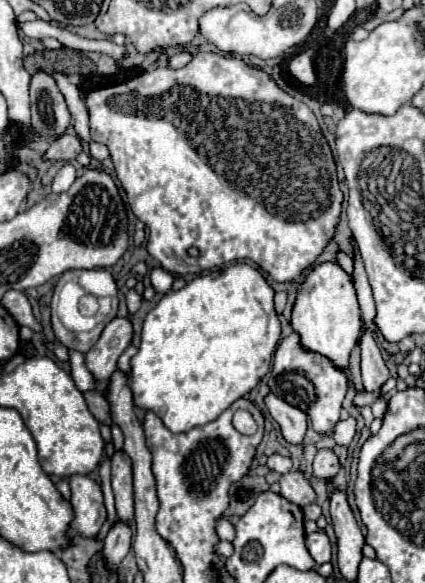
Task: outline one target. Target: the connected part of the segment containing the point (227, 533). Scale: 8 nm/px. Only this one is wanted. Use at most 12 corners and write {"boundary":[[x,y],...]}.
{"boundary":[[221,518],[217,534],[221,540],[235,540],[235,526]]}

